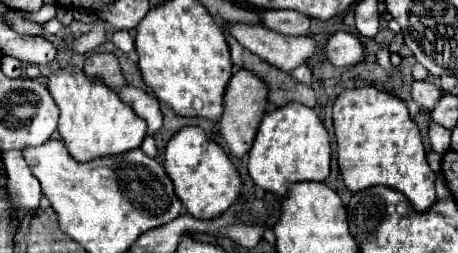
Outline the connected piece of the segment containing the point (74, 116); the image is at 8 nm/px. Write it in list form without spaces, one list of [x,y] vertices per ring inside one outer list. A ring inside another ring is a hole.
[[[65,67],[55,71],[47,79],[47,89],[59,107],[59,135],[75,161],[91,161],[107,155],[121,155],[131,149],[139,149],[145,135],[147,123],[121,103],[119,95],[101,81],[89,81],[79,67]]]

